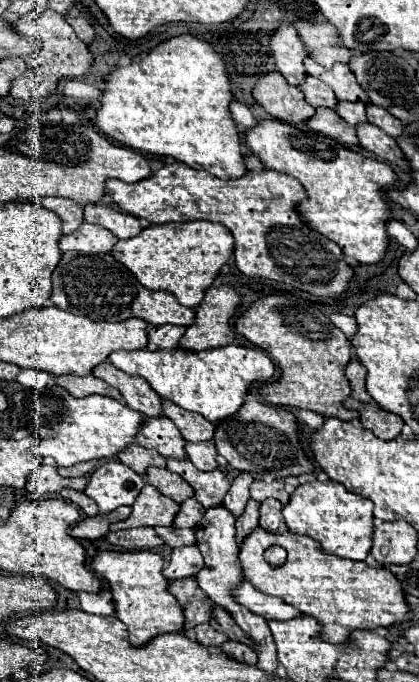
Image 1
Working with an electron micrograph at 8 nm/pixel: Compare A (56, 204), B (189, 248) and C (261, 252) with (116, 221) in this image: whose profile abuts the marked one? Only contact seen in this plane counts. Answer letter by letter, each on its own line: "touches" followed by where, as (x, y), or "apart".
A: touches (83, 214)
B: touches (132, 237)
C: touches (125, 212)

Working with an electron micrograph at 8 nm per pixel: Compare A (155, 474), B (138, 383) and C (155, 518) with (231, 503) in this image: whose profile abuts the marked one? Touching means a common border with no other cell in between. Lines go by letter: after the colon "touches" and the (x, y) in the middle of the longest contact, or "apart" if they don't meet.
A: apart
B: apart
C: apart

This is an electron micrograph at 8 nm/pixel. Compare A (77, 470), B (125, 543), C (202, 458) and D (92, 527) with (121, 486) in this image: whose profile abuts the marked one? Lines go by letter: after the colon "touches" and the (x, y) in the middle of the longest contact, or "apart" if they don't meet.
A: touches (94, 469)
B: apart
C: apart
D: touches (115, 508)

